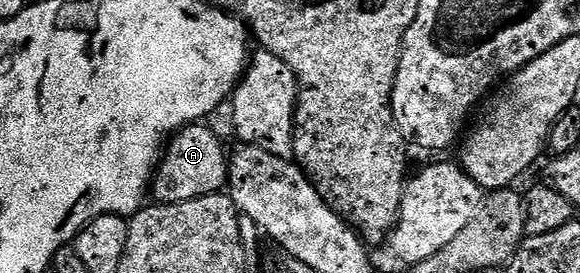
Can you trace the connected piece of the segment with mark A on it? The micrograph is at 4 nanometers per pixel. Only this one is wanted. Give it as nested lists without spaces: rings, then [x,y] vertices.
[[[205,123],[187,125],[168,138],[151,182],[151,197],[154,202],[163,205],[187,203],[203,195],[220,193],[226,188],[229,179],[227,145],[225,149],[224,143],[217,138],[216,131],[207,126]]]

